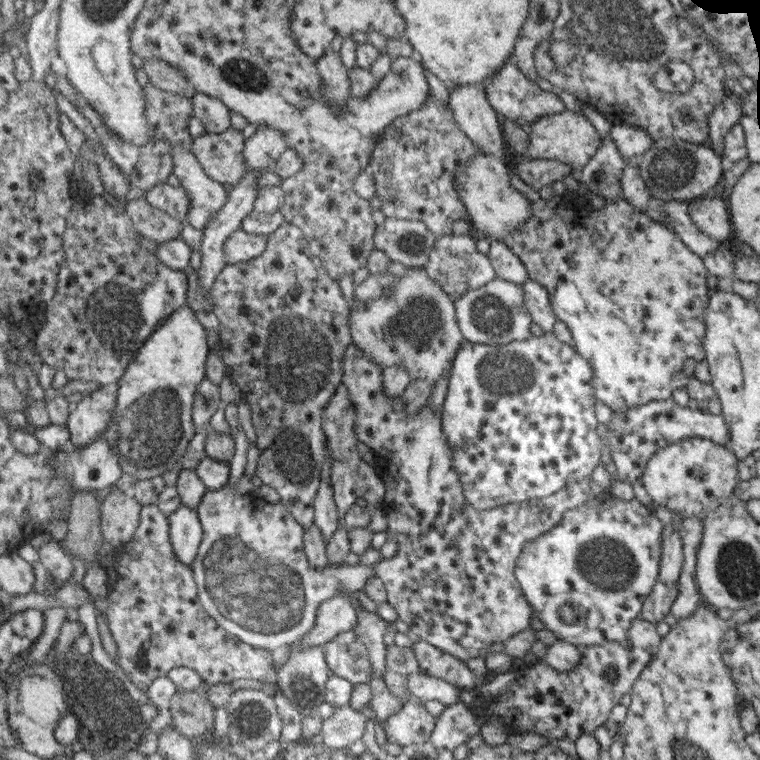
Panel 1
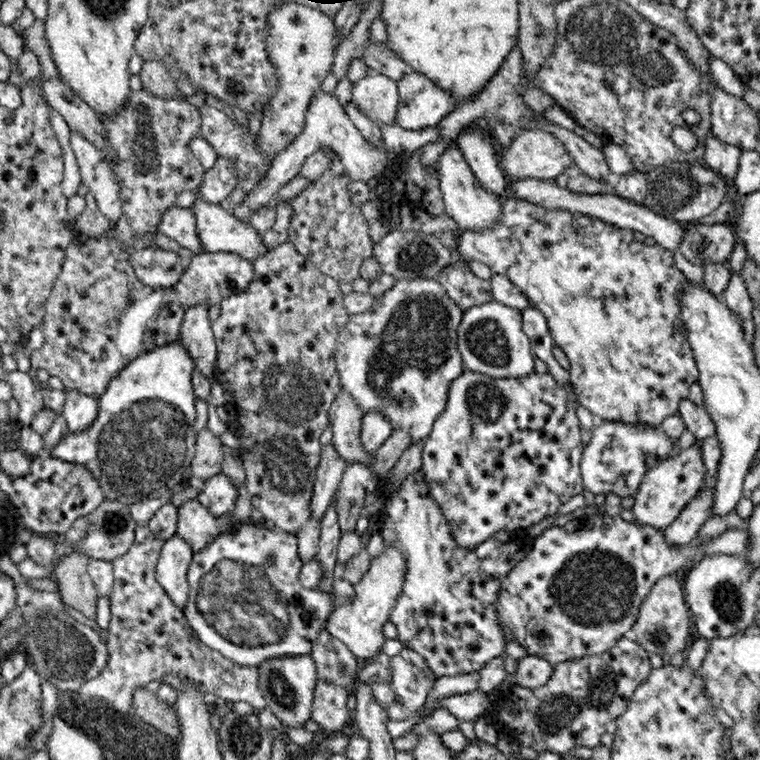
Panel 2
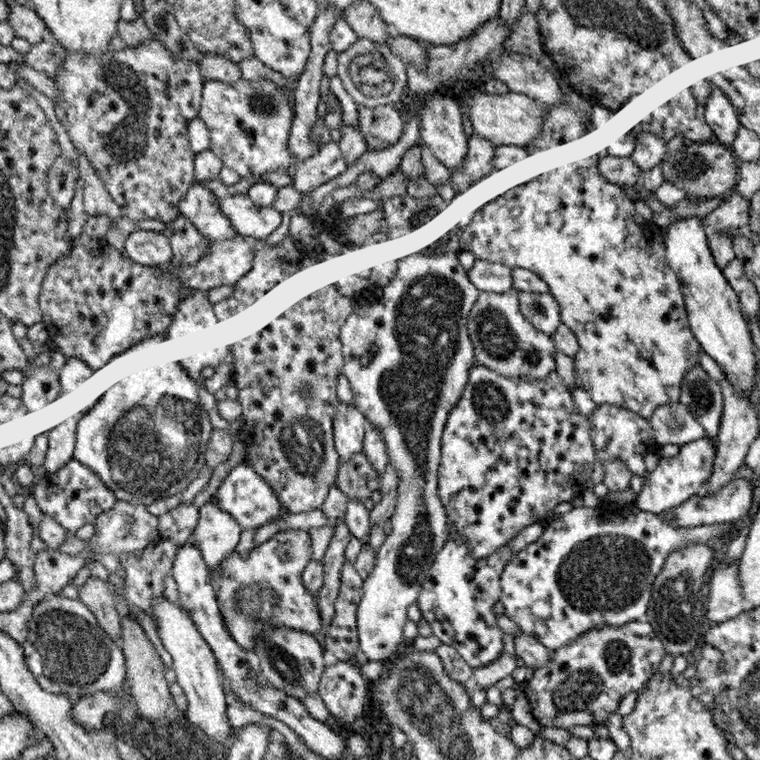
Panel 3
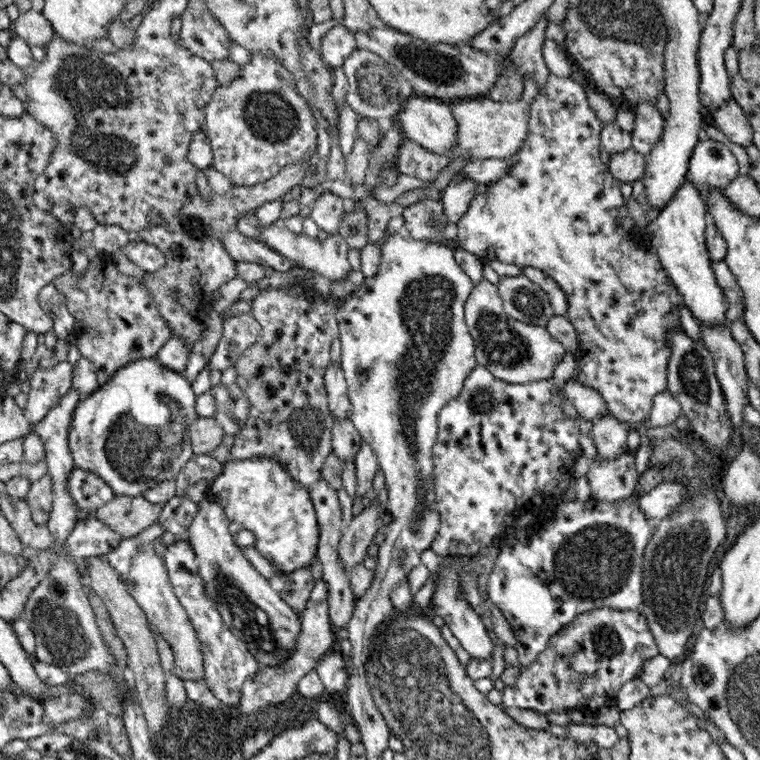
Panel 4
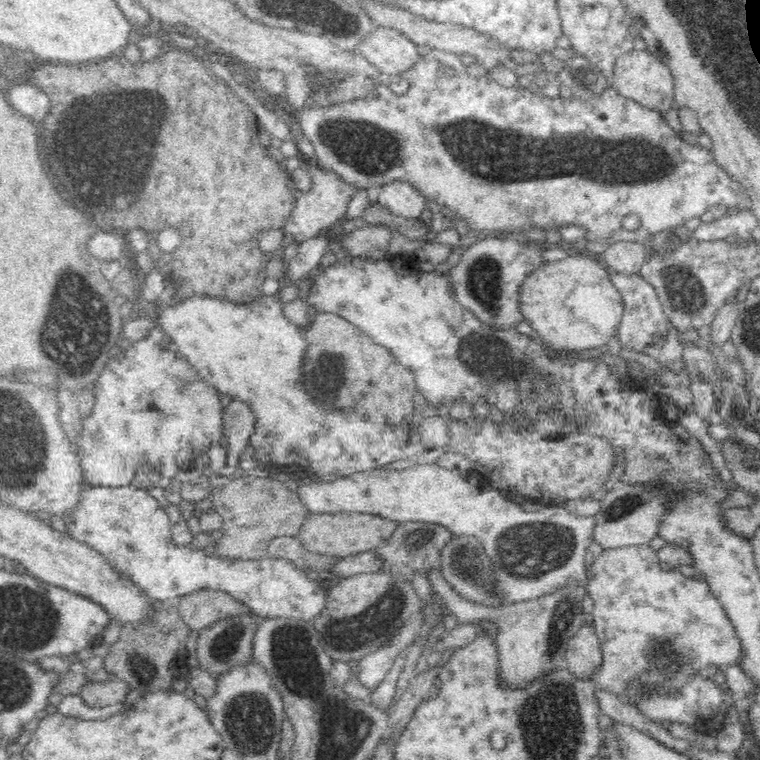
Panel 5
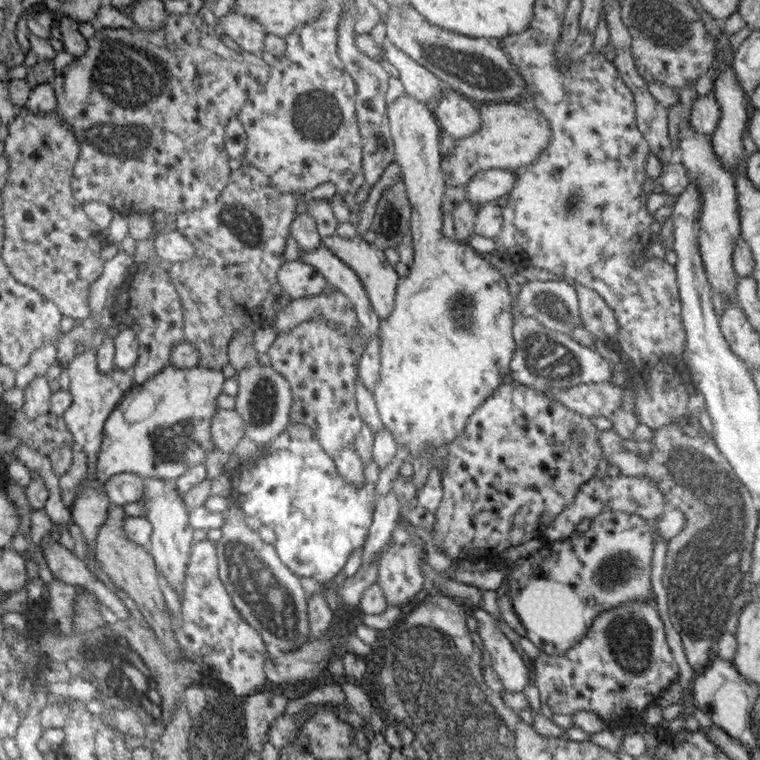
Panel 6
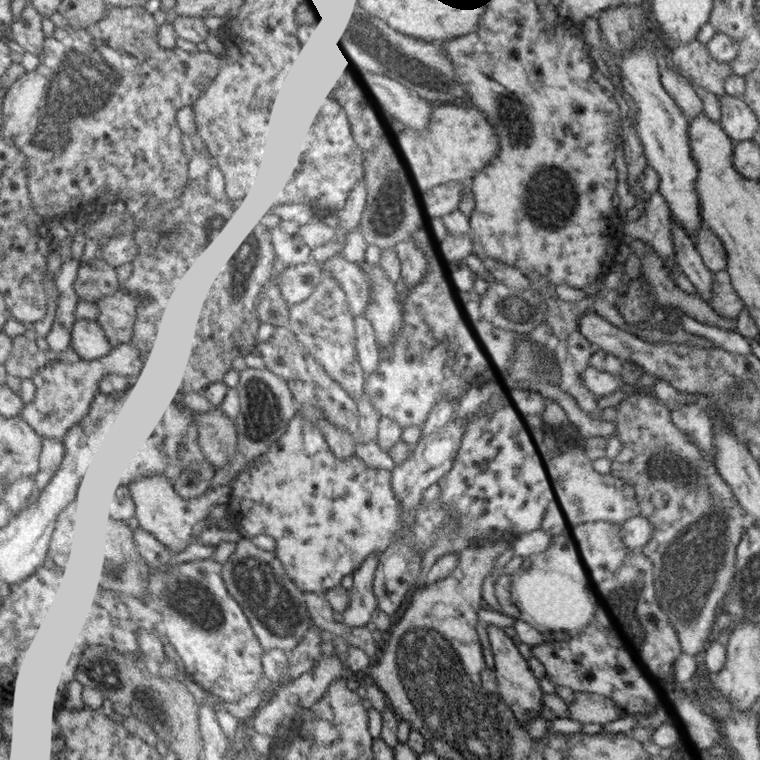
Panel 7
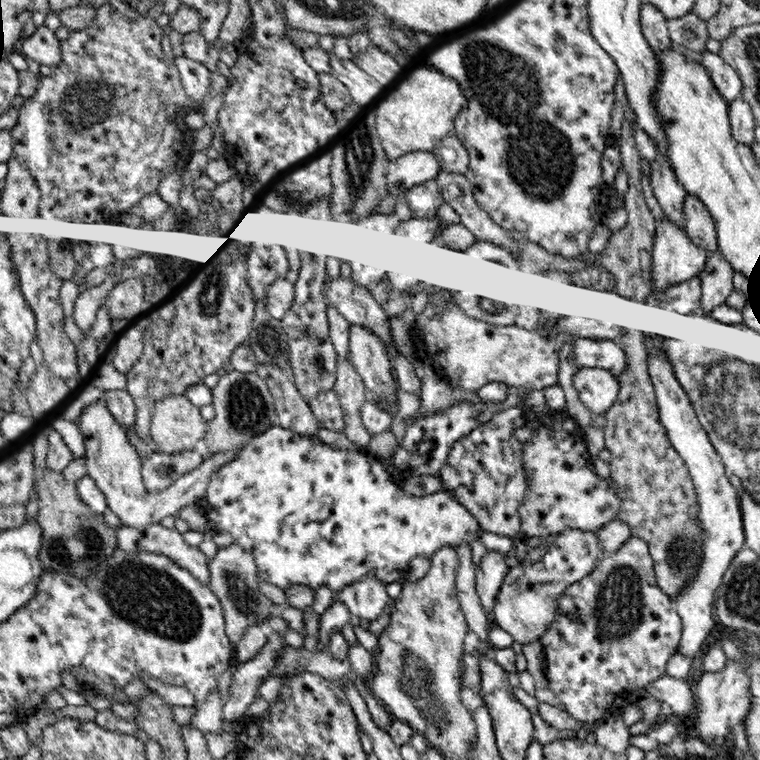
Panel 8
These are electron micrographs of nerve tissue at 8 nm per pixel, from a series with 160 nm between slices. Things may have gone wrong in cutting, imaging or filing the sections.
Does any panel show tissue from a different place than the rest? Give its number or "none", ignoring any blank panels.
5

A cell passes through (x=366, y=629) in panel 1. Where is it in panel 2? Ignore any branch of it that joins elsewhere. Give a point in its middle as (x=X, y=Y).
(x=373, y=719)

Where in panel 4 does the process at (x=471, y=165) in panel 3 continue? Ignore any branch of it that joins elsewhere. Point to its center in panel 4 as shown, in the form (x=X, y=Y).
(x=457, y=199)

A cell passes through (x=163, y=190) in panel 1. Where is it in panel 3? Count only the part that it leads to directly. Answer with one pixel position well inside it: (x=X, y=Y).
(x=200, y=205)

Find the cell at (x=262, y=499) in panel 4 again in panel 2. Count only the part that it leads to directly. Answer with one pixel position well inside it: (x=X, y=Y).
(x=220, y=495)

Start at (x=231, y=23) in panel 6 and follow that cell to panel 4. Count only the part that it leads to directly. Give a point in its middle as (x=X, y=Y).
(x=201, y=32)

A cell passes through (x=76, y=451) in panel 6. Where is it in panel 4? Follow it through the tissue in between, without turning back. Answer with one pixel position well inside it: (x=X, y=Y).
(x=40, y=498)

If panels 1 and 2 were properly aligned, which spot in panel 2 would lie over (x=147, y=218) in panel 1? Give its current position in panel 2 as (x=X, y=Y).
(x=144, y=233)

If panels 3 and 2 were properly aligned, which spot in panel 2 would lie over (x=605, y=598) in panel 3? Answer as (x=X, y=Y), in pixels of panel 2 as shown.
(x=591, y=611)

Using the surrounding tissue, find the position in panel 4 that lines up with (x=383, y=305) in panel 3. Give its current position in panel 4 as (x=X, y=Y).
(x=379, y=297)

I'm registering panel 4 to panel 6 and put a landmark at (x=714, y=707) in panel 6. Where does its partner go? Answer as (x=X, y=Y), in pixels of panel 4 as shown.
(x=696, y=692)

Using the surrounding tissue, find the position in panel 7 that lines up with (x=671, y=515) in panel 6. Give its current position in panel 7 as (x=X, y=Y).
(x=651, y=513)

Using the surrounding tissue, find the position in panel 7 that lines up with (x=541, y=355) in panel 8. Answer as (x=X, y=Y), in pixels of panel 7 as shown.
(x=553, y=359)

